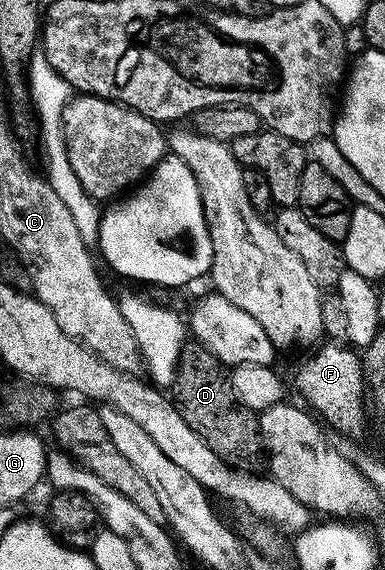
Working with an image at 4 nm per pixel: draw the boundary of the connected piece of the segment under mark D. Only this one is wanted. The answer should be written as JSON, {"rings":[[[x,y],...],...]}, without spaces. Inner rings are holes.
{"rings":[[[197,342],[183,343],[174,371],[172,399],[184,422],[188,422],[188,426],[192,426],[192,430],[196,430],[196,434],[208,442],[212,454],[220,457],[225,464],[241,468],[244,472],[261,469],[261,464],[263,467],[264,441],[258,413],[245,408],[236,394],[232,394],[227,369],[204,345]]]}

